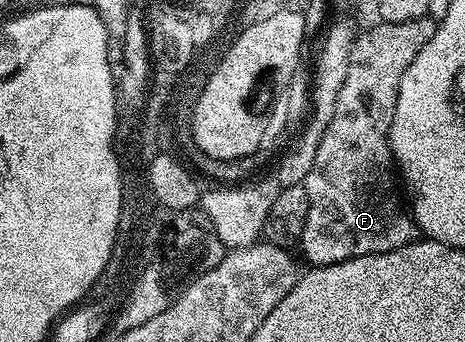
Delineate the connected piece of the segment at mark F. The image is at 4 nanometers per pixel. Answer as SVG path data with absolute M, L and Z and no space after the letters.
M430 16L402 23L385 21L376 23L373 29L366 30L361 37L359 34L353 40L346 83L342 83L330 127L326 127L322 143L318 143L314 167L310 167L310 175L306 175L303 184L310 199L310 211L306 215L306 231L302 231L298 249L299 252L304 252L309 266L333 265L366 255L394 251L417 240L418 230L411 212L407 208L400 209L392 194L392 177L388 174L388 168L391 170L394 162L388 132L394 119L394 107L398 103L398 87L402 83L402 75L406 75L406 67L414 63L418 51L422 51L422 47L430 43L437 24L437 18Z

